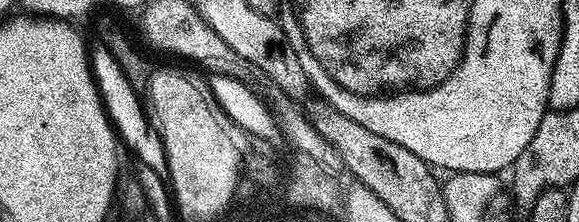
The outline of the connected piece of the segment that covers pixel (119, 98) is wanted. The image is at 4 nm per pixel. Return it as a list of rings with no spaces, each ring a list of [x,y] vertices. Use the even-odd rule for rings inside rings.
[[[95,41],[90,44],[89,58],[91,61],[91,73],[95,76],[95,83],[99,87],[99,96],[103,99],[103,105],[107,108],[107,118],[111,120],[118,138],[124,144],[127,142],[139,154],[140,161],[163,182],[163,185],[170,184],[171,174],[167,164],[167,155],[163,151],[163,141],[149,126],[149,119],[145,114],[140,92],[138,95],[131,88],[134,87],[132,80],[127,79],[121,69],[121,65],[110,55],[109,49],[103,47],[100,42]]]

